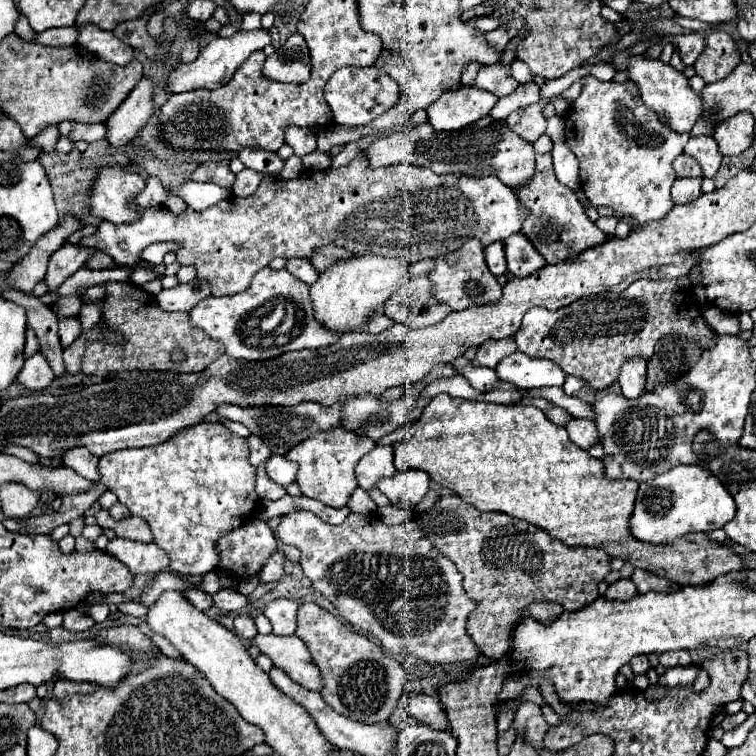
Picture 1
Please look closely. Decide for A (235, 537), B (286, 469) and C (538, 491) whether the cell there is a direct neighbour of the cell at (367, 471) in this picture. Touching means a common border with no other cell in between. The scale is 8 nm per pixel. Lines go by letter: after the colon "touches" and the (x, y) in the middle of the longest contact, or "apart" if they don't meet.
A: apart
B: apart
C: touches (393, 457)

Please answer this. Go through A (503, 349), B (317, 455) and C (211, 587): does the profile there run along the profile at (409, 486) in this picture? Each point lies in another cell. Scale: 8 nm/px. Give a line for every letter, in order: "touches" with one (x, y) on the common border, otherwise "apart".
A: apart
B: apart
C: apart

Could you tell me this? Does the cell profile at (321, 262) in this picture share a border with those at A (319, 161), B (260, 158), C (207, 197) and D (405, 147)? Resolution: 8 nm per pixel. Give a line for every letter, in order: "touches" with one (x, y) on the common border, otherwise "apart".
A: apart
B: apart
C: apart
D: apart

